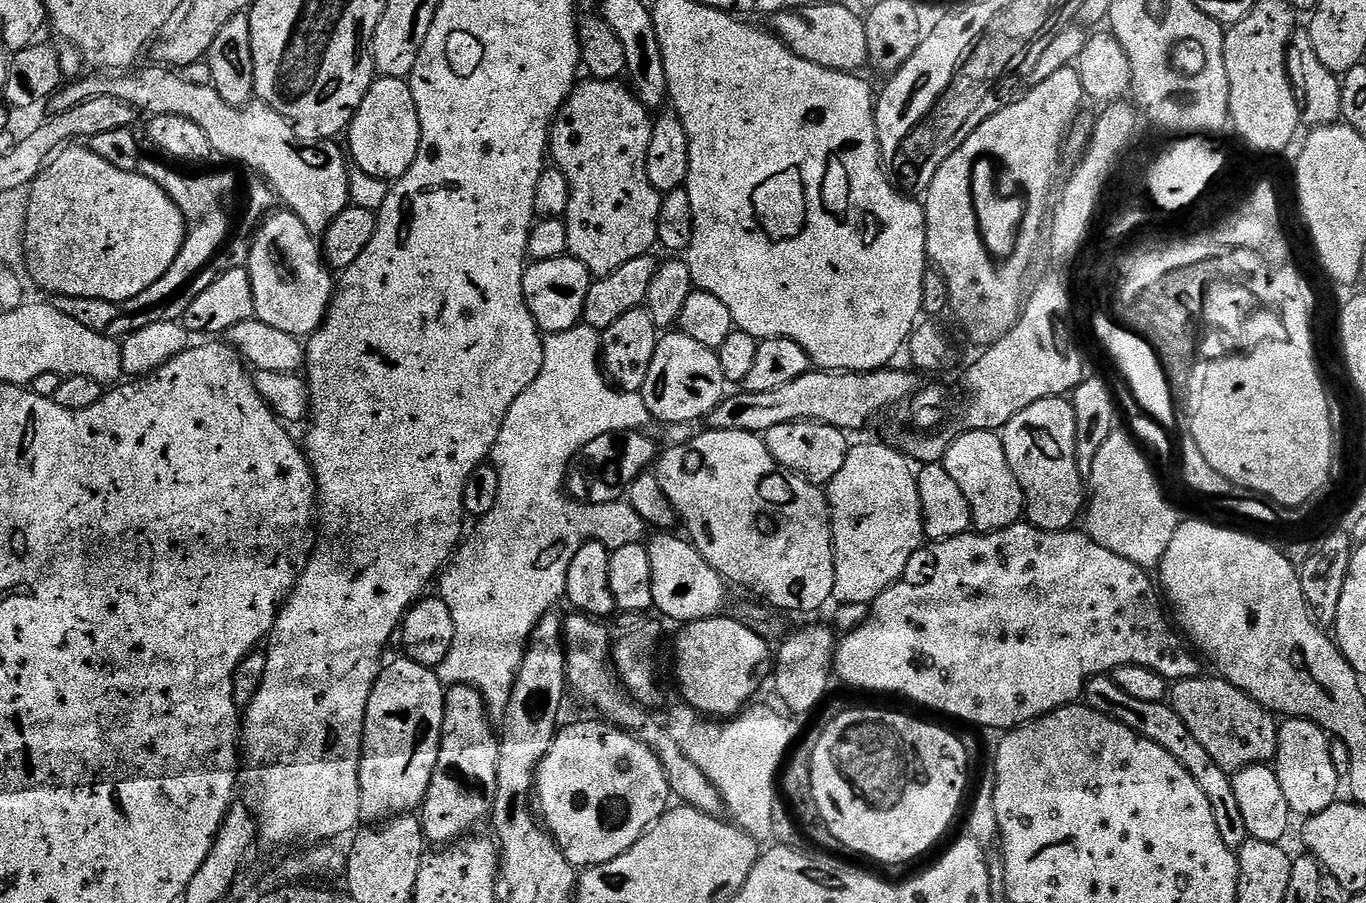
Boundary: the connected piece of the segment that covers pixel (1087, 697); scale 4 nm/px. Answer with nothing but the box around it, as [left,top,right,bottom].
[1083,676,1250,850]

